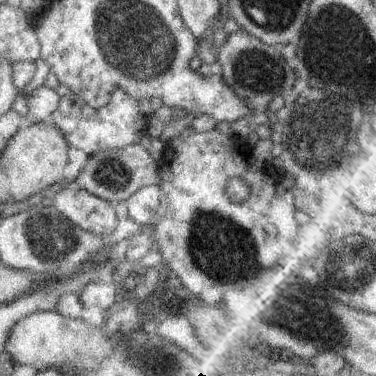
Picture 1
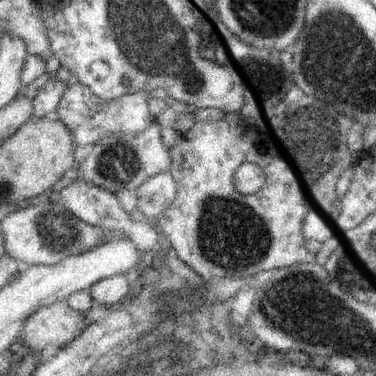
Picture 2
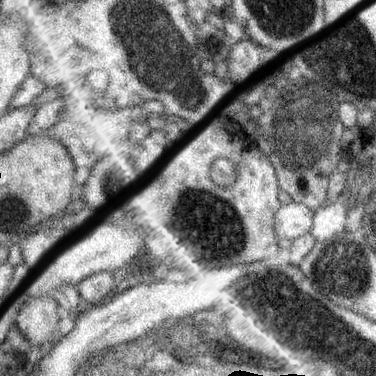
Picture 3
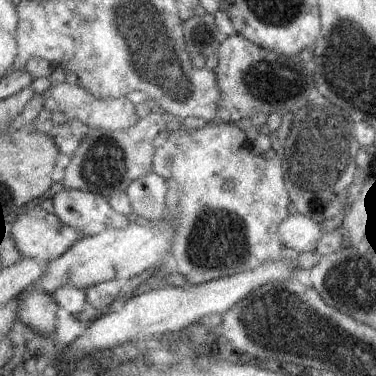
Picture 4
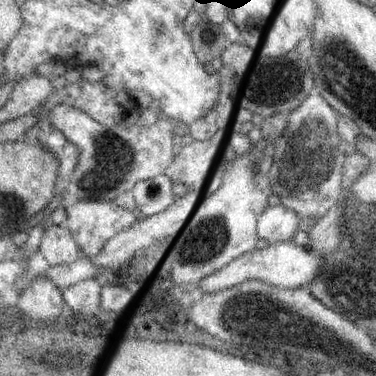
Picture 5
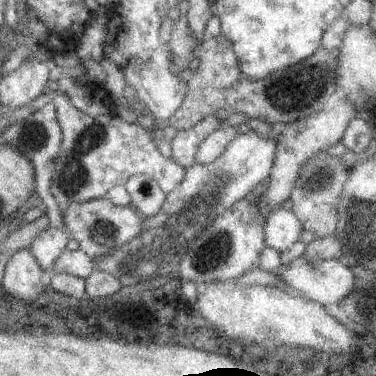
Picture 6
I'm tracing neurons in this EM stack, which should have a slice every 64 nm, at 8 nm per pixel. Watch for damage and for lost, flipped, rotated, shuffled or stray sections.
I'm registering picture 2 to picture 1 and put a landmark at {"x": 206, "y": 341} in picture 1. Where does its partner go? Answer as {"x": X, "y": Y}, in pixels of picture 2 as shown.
{"x": 214, "y": 329}

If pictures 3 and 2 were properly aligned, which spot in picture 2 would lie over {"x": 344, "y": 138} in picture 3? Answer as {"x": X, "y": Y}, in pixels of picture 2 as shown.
{"x": 350, "y": 164}

